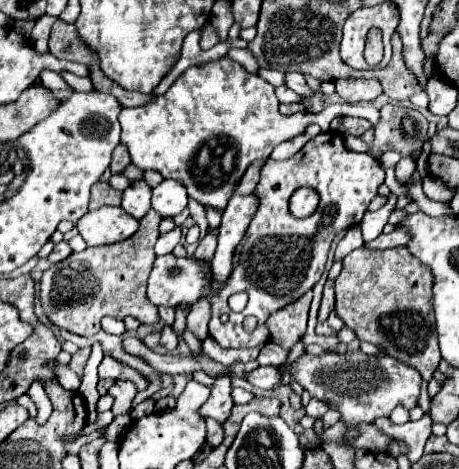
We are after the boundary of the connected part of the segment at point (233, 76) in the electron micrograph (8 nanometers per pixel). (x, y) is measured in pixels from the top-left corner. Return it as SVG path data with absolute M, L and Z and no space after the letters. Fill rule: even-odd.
M229 55L219 61L189 67L163 95L141 107L123 107L118 121L121 123L121 143L131 155L131 163L139 169L159 171L165 179L175 179L185 185L187 195L207 209L209 229L217 229L221 211L227 207L237 183L245 169L255 159L267 159L271 151L305 131L309 123L319 123L321 131L329 131L329 123L340 116L361 117L375 126L380 111L372 106L359 104L332 104L321 113L297 111L295 115L281 115L279 101L273 85L263 77L251 75ZM201 87L205 93L201 95ZM217 149L239 149L235 163L227 167L225 155L217 155Z

